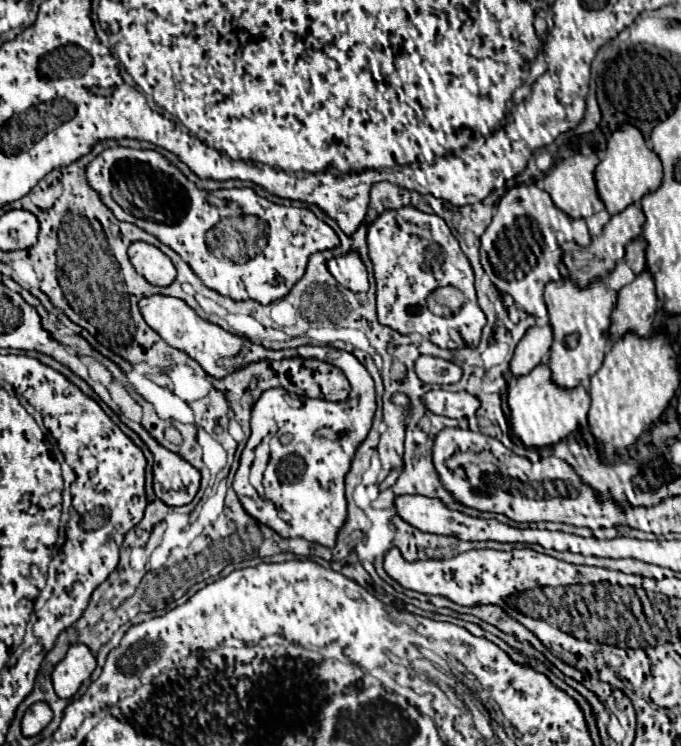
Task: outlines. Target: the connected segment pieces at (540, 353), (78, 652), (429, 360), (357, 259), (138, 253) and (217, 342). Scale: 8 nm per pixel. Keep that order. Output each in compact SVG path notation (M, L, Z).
M529 328L527 334L521 338L521 342L515 348L513 360L509 364L509 372L513 378L519 376L527 376L537 364L541 364L541 360L549 354L551 348L551 328Z
M73 644L67 656L53 668L53 686L59 698L71 698L97 668L97 658L85 644Z
M419 356L415 360L415 374L425 384L455 384L461 378L461 368L449 360L435 358L435 356Z
M349 250L337 258L327 260L329 272L337 278L337 282L353 292L367 292L367 268L357 250Z
M133 242L129 246L129 260L133 268L145 276L151 284L167 286L175 280L177 270L167 254L163 254L157 246L147 242Z
M145 296L145 300L141 300L139 304L141 314L145 318L145 322L171 346L181 348L183 352L187 352L193 360L197 360L203 370L215 378L223 378L229 372L243 368L249 362L255 360L263 360L263 358L273 358L273 350L257 346L255 342L251 342L249 338L231 334L227 330L223 330L221 326L203 320L195 310L189 307L183 300L175 297L163 296Z

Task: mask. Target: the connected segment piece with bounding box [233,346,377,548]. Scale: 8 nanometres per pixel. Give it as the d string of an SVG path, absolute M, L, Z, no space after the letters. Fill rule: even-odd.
M299 346L287 350L287 356L323 358L329 364L337 366L351 382L351 394L343 402L327 402L293 396L283 388L265 390L251 410L251 436L241 454L241 464L233 478L233 490L237 492L243 508L255 520L271 526L281 536L299 536L309 542L317 542L331 548L335 546L337 532L347 516L343 480L351 466L355 448L361 444L361 440L371 428L371 420L377 408L375 386L367 368L351 352L337 350L331 346ZM269 432L277 432L277 436L271 440L271 460L263 478L265 496L259 496L257 490L253 490L253 486L249 484L249 470L255 446ZM279 510L285 510L289 514L289 520L281 520Z

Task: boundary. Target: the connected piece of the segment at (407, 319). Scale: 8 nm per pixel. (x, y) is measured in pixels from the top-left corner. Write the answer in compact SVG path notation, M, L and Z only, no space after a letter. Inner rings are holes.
M411 206L383 212L369 226L367 244L375 270L377 316L381 324L401 334L417 332L441 348L455 350L479 344L487 320L477 304L473 270L443 218ZM443 286L455 286L465 294L465 304L453 316L435 316L427 308L427 296Z

